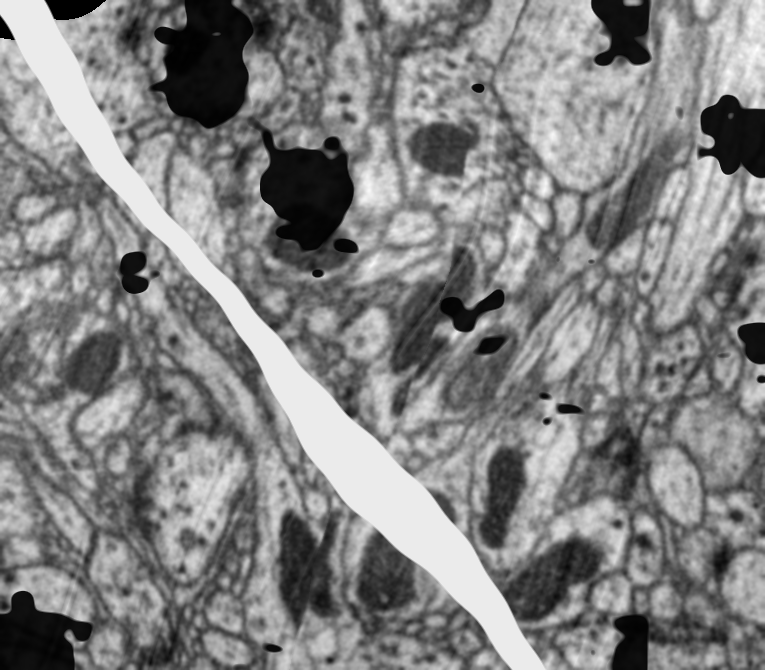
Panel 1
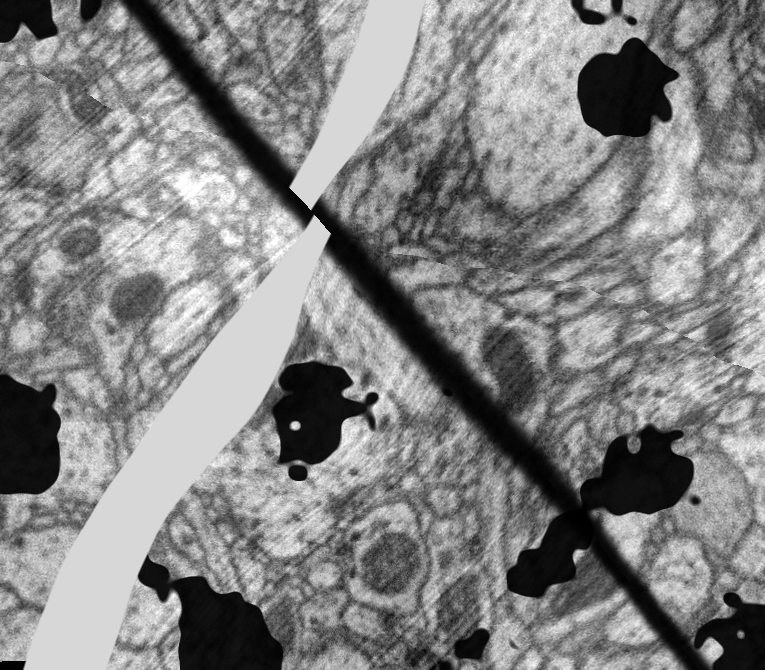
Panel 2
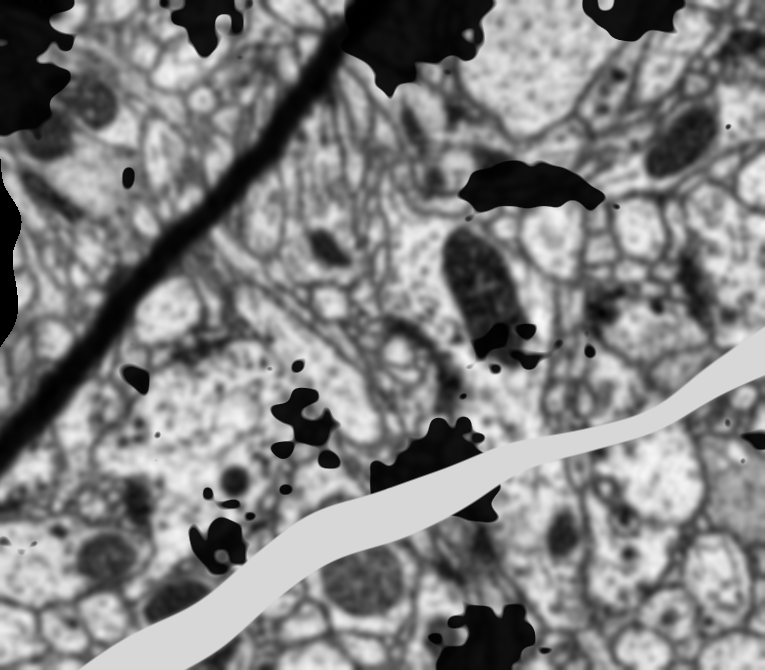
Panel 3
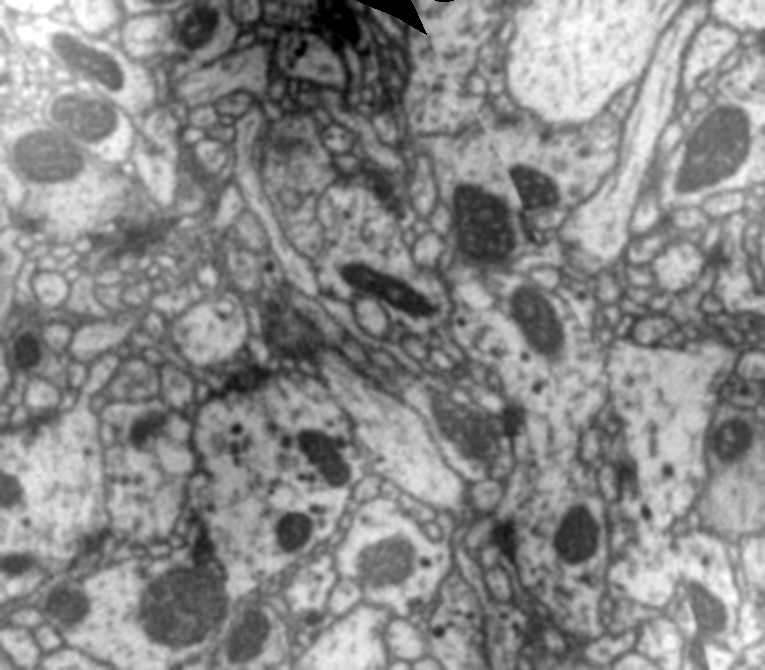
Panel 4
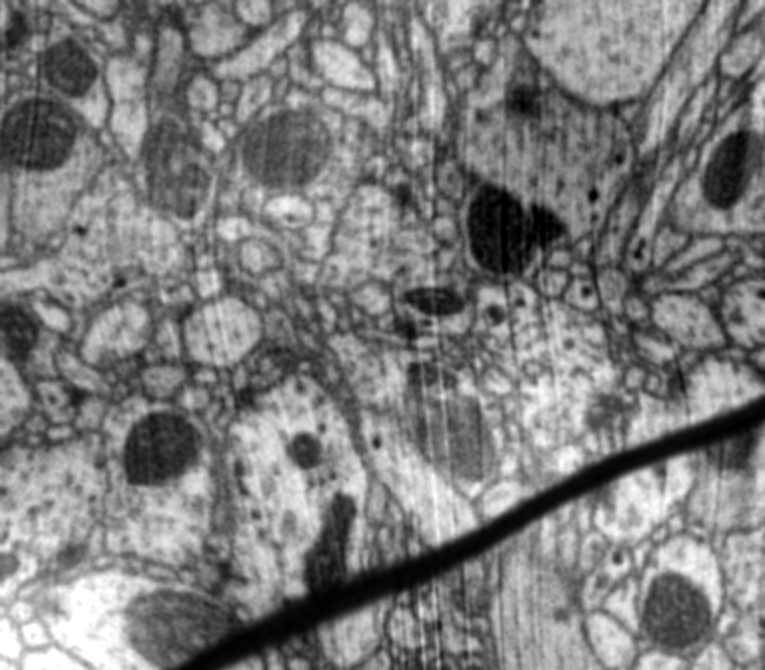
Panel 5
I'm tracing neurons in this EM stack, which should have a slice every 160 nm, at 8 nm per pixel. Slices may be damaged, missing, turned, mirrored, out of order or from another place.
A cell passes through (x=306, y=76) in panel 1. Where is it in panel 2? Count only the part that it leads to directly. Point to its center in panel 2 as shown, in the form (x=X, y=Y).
(x=254, y=68)

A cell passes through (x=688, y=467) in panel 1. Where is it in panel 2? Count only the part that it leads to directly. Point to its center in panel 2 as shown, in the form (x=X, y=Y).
(x=681, y=573)

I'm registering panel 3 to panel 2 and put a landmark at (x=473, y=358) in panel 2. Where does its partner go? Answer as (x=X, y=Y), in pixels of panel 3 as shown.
(x=437, y=284)

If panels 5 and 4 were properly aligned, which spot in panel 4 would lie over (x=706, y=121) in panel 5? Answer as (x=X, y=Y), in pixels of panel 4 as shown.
(x=699, y=93)

